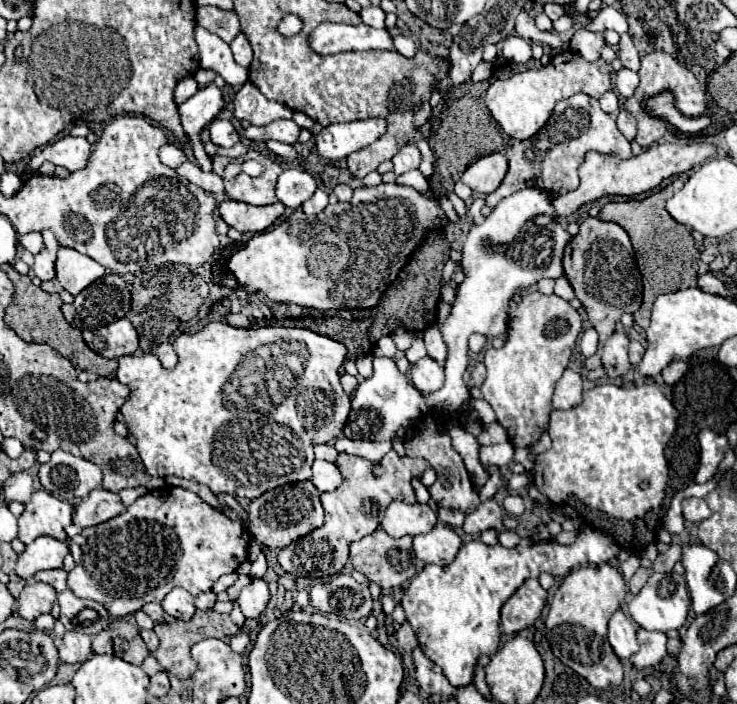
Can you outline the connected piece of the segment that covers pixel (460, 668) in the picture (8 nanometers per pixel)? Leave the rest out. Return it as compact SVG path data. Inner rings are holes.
M587 528L579 534L577 542L573 542L571 546L563 546L557 544L555 540L549 542L539 542L533 544L529 548L503 548L501 544L495 546L487 546L483 542L469 542L463 544L461 550L457 552L457 558L449 564L449 566L435 566L429 564L425 566L409 584L407 592L401 598L401 606L405 610L407 622L411 624L411 628L417 634L419 646L425 652L425 656L443 668L443 674L447 676L447 680L461 688L471 684L473 680L473 670L477 664L479 654L493 654L499 648L499 640L501 640L501 630L499 630L499 610L501 606L507 602L507 598L527 580L527 578L537 578L541 572L549 572L551 576L565 576L575 564L589 564L589 562L609 562L613 558L617 558L619 554L619 546L603 532Z

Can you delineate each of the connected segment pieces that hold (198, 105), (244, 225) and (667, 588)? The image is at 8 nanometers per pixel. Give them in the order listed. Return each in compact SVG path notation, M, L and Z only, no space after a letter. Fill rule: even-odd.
M215 84L207 86L205 90L197 90L195 96L191 96L187 102L179 106L183 130L185 134L191 136L195 160L205 172L211 172L211 158L207 156L199 134L211 120L215 120L221 114L221 110L223 110L223 92Z
M225 200L219 204L219 214L227 226L239 232L263 232L267 230L281 214L285 206L281 202L269 206L251 206L245 202Z
M651 574L647 584L641 588L637 596L629 602L629 616L645 630L657 630L657 632L669 632L677 630L687 622L687 612L691 606L689 590L685 584L685 578L681 574Z

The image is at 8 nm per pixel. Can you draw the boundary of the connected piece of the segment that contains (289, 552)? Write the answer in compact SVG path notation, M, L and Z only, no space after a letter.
M395 450L387 452L381 458L381 464L385 466L385 476L375 478L373 476L373 462L351 456L351 454L339 454L337 456L337 468L343 474L343 482L333 492L321 494L321 504L325 510L325 524L289 546L277 550L279 564L285 572L293 576L307 576L307 578L323 578L337 574L347 562L349 562L349 544L353 540L361 540L363 536L375 532L383 520L385 508L393 500L403 500L407 504L415 502L415 492L411 486L413 476L421 476L423 470L429 468L429 462L423 458L399 458Z

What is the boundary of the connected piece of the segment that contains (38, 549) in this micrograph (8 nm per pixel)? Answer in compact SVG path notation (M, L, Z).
M39 536L31 544L27 544L23 554L17 558L15 574L23 580L29 580L39 570L63 568L63 558L67 552L69 548L65 542L59 542L51 536Z

